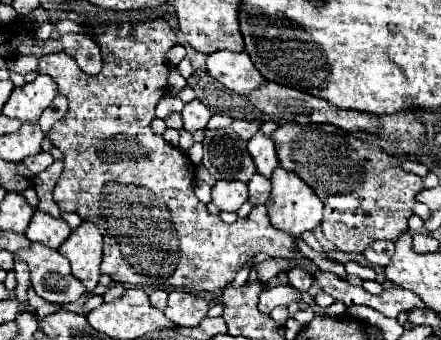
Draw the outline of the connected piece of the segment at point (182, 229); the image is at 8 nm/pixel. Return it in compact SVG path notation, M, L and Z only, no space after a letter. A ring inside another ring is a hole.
M158 17L158 19L150 19L150 21L144 21L144 23L138 23L138 25L130 25L130 23L82 23L82 25L90 25L90 37L98 43L100 51L102 51L102 71L98 75L86 75L82 69L78 69L76 61L72 57L68 57L66 53L48 53L40 59L40 65L38 65L38 73L46 73L50 77L54 77L54 81L58 83L58 89L62 95L68 97L68 113L60 119L60 123L56 123L52 127L52 131L48 133L48 137L52 137L54 145L64 153L64 173L60 175L56 187L54 187L54 201L56 205L62 209L62 211L72 211L72 213L78 213L84 221L92 221L98 225L100 233L104 235L104 257L102 257L102 265L100 265L100 271L110 275L114 281L118 283L128 283L128 285L136 285L136 287L166 287L166 285L172 285L172 289L188 289L192 293L198 293L198 291L218 291L218 289L224 289L230 281L234 281L236 273L246 267L254 257L256 253L268 253L270 257L276 257L276 259L288 259L288 261L296 261L298 267L306 269L312 277L316 277L318 285L330 293L334 299L342 301L346 307L352 307L352 305L368 305L376 311L380 311L382 315L388 315L388 317L396 317L400 311L408 311L408 309L414 309L414 307L420 307L424 309L424 303L412 293L412 291L404 291L404 289L386 289L382 293L382 297L376 297L376 295L370 295L368 291L364 291L362 287L354 287L350 285L348 281L340 279L338 275L334 275L332 271L312 271L314 267L314 261L308 259L306 255L302 255L296 247L296 237L284 233L284 231L278 231L270 225L270 219L268 219L268 213L266 213L266 207L264 205L258 205L258 207L252 207L250 215L244 217L244 219L238 219L236 223L232 225L226 225L218 215L212 215L204 203L200 203L200 199L196 199L194 191L192 191L192 181L194 181L194 165L190 163L190 159L186 157L186 153L182 153L180 149L168 145L162 135L156 135L150 131L150 121L154 117L154 107L156 107L156 97L162 97L166 93L166 77L168 77L168 63L166 63L166 53L168 49L172 49L178 39L176 39L176 33L172 31L170 23L164 19L164 17ZM144 275L152 275L152 277L158 277L162 281L144 281Z

